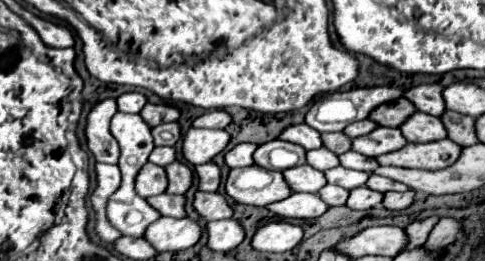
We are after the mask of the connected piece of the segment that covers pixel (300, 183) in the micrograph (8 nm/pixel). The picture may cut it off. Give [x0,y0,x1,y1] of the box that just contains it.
[283,165,327,193]

